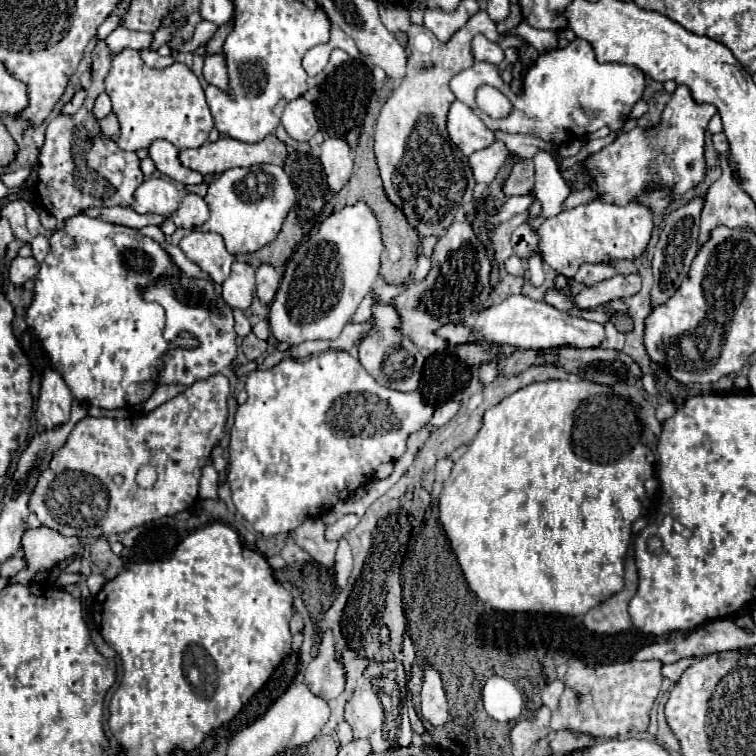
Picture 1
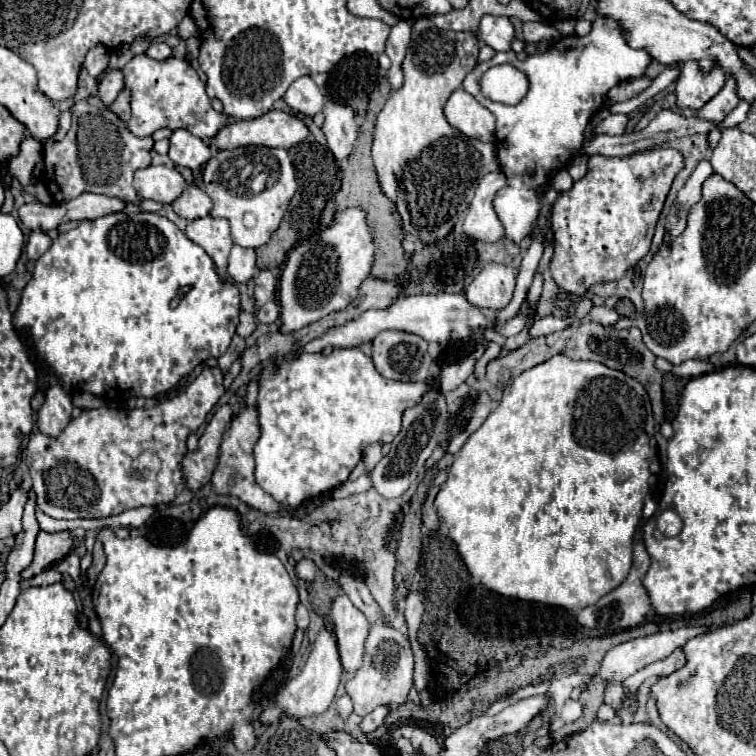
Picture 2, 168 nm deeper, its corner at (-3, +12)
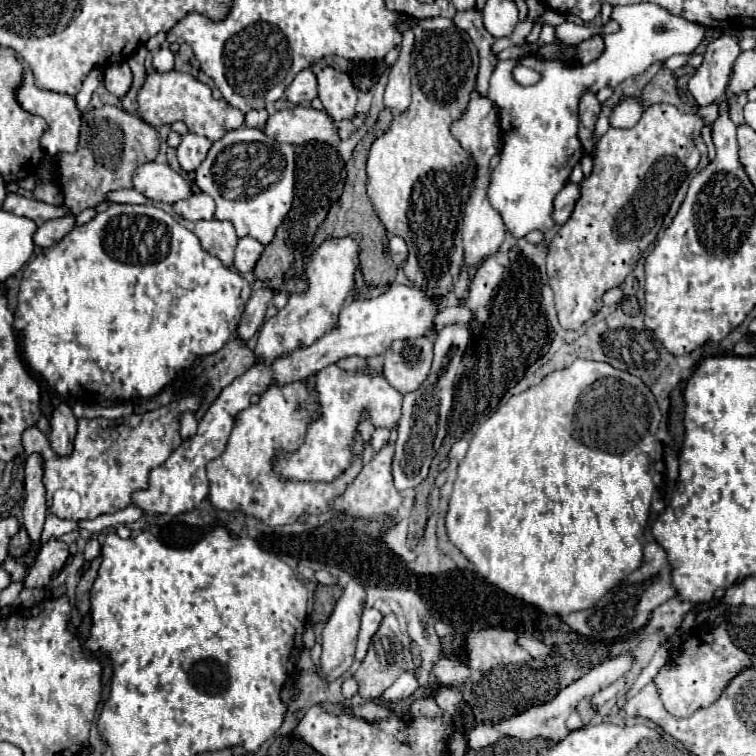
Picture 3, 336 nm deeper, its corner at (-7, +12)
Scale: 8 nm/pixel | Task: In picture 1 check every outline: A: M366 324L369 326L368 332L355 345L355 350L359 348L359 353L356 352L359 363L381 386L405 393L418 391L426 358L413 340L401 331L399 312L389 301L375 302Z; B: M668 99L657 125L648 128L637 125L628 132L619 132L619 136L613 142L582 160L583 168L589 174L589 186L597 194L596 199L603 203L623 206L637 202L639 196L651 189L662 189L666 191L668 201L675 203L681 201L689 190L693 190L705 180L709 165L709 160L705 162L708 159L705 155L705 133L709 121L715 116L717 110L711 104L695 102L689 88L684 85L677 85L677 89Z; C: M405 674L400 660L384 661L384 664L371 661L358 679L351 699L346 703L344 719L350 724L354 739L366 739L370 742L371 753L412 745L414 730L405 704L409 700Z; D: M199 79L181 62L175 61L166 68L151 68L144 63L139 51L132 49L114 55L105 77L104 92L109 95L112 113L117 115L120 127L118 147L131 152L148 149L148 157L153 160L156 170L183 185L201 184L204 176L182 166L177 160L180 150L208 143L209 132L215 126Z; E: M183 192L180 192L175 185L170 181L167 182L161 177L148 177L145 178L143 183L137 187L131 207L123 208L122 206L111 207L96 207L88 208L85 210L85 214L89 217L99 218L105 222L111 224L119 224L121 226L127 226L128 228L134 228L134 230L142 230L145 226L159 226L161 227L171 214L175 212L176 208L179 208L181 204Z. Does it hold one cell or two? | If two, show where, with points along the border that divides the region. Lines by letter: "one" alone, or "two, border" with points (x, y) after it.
A: one
B: one
C: one
D: two, border (148, 148), (156, 139), (161, 138), (170, 141), (179, 150)
E: two, border (130, 207), (139, 213), (159, 213), (168, 217)

